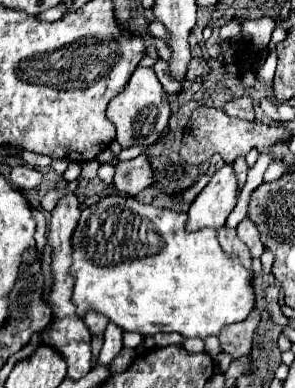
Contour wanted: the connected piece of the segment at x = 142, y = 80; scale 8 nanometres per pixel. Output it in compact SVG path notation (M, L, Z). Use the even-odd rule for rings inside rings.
M137 67L127 87L107 105L107 119L117 127L117 141L125 149L135 147L135 145L149 147L157 143L163 129L169 125L169 117L171 117L171 109L169 109L169 101L163 91L163 85L159 83L155 71L145 69L145 67Z

